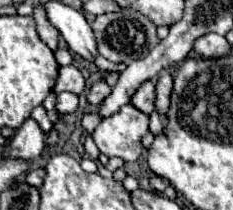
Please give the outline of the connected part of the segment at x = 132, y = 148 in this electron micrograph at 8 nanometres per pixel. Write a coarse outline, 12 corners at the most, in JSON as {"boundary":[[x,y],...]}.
{"boundary":[[131,103],[101,119],[95,145],[107,157],[137,161],[149,115]]}

